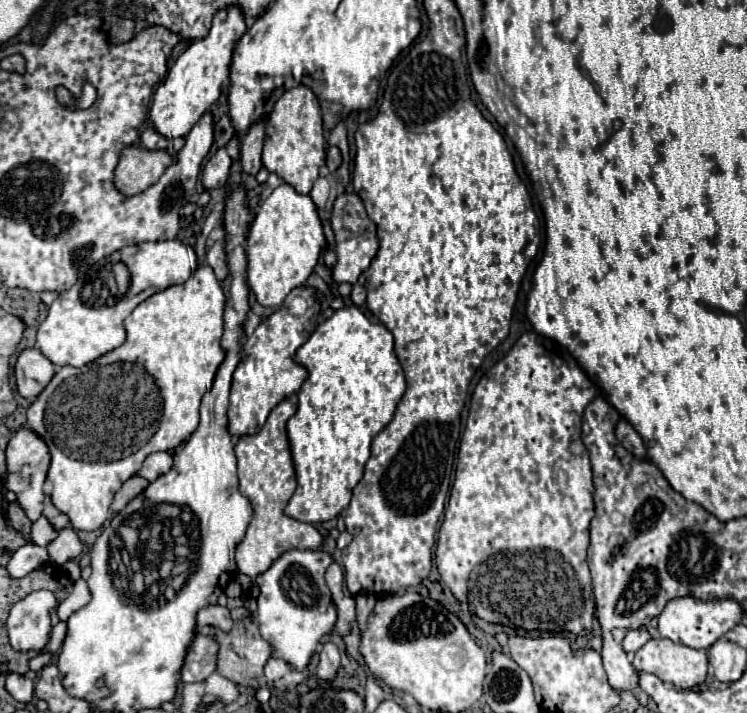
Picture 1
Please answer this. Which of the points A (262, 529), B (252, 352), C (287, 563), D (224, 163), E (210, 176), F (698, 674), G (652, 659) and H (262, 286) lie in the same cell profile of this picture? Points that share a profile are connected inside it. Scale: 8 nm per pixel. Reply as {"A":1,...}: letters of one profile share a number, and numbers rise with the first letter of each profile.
{"A":1,"B":2,"C":3,"D":4,"E":4,"F":5,"G":5,"H":6}

